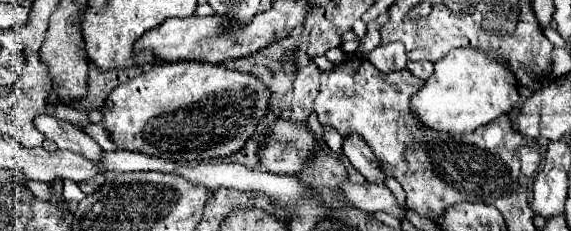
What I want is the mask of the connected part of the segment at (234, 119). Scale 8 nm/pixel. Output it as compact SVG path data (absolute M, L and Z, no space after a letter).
M176 61L176 63L158 63L154 65L150 71L144 71L142 75L118 85L106 99L106 105L102 109L102 115L104 115L104 127L106 131L110 133L110 137L114 139L114 143L120 147L120 149L126 149L126 151L138 151L138 153L144 153L144 155L150 155L150 157L162 157L162 159L168 159L168 161L208 161L208 159L220 159L220 157L228 157L228 155L234 155L236 151L240 151L244 147L244 143L256 133L256 125L260 123L260 119L268 113L270 109L270 89L260 81L256 79L254 75L250 73L242 73L242 71L234 71L234 69L228 69L224 65L206 65L206 63L200 63L200 61Z

